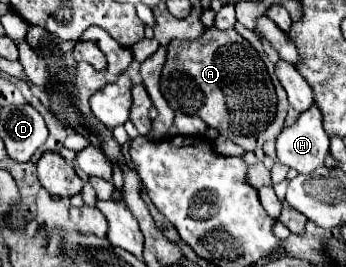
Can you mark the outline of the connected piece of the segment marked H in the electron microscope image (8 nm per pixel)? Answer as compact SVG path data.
M312 104L276 138L276 156L282 164L306 174L324 166L330 138L322 126L322 112Z

